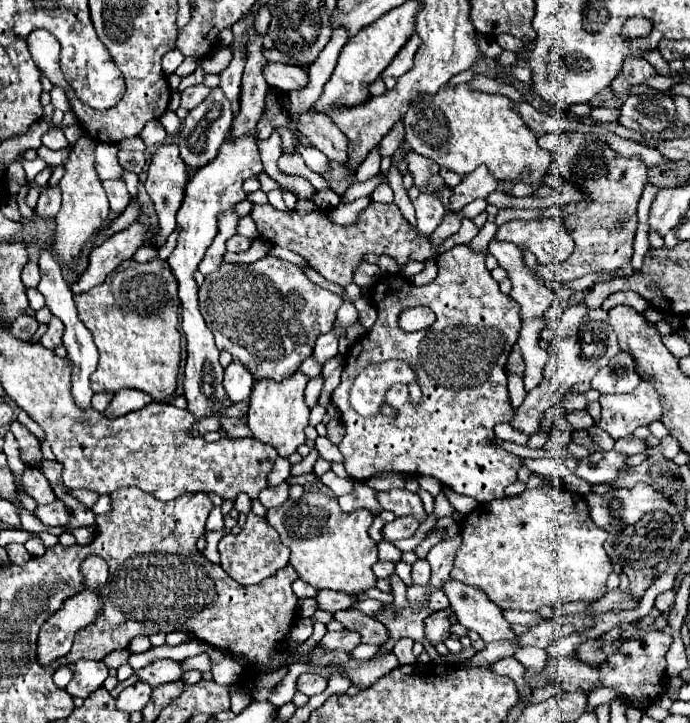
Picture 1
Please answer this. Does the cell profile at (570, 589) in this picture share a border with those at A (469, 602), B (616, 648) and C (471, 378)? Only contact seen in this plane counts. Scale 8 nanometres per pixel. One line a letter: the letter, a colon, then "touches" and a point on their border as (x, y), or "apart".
A: touches (479, 588)
B: apart
C: touches (490, 500)

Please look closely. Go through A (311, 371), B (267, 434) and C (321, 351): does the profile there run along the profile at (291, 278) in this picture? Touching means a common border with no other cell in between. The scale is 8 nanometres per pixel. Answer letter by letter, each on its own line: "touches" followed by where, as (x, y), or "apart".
A: touches (302, 362)
B: touches (277, 379)
C: touches (317, 339)

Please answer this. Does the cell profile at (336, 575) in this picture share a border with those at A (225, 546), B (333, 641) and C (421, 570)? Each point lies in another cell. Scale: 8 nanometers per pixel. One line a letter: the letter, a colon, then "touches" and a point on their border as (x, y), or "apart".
A: touches (279, 538)
B: apart
C: apart

